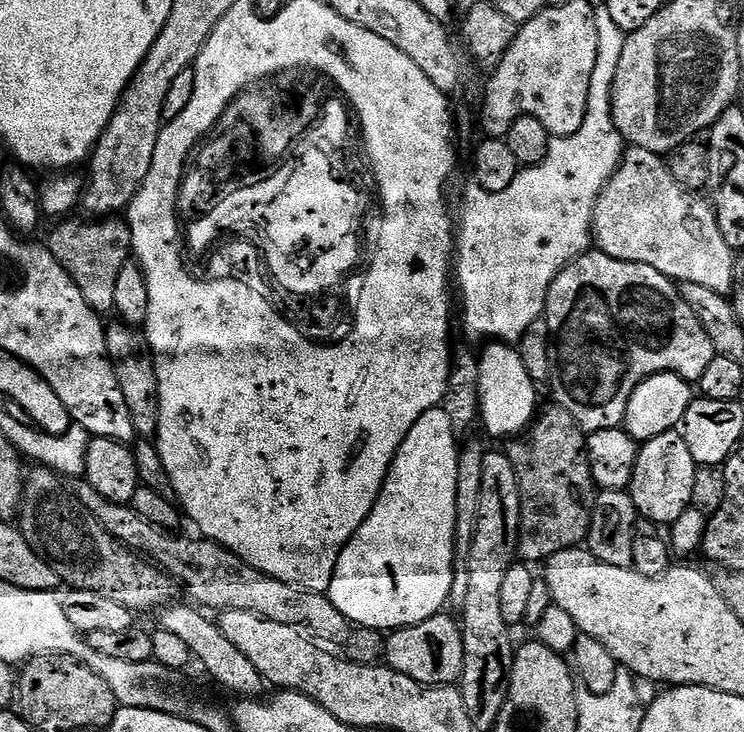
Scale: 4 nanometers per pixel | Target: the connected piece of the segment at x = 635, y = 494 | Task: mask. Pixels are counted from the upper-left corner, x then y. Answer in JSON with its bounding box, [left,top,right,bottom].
[630,430,697,525]

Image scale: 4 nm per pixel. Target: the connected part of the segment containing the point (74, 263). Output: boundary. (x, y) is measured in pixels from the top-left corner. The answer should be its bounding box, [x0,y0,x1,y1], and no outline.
[46,218,132,313]

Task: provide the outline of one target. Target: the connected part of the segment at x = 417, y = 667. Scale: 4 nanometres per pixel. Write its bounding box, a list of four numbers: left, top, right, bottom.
[383,614,464,686]

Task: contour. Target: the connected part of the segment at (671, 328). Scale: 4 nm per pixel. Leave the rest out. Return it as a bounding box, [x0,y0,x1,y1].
[543,250,717,434]

